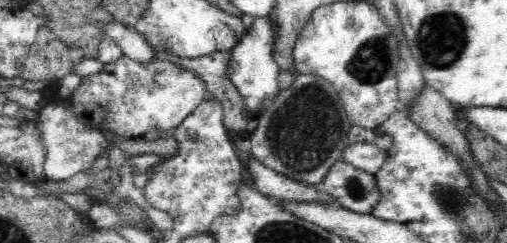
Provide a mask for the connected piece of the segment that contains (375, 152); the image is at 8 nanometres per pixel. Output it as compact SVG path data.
M357 141L344 149L341 159L361 171L376 175L385 162L386 152L377 148L373 142Z

